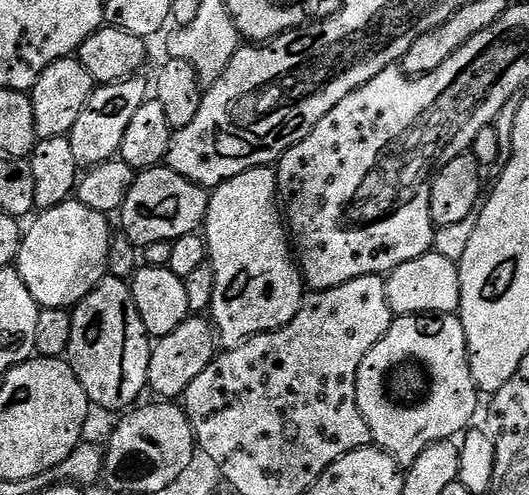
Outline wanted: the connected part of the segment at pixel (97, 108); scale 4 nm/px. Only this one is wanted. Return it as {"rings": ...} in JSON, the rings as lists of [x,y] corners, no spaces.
{"rings":[[[143,77],[118,79],[115,83],[96,86],[69,136],[73,145],[73,157],[79,162],[80,168],[96,167],[98,163],[108,163],[118,156],[121,137],[125,137],[125,129],[129,129],[133,113],[137,113],[137,109],[148,97],[149,83]]]}

